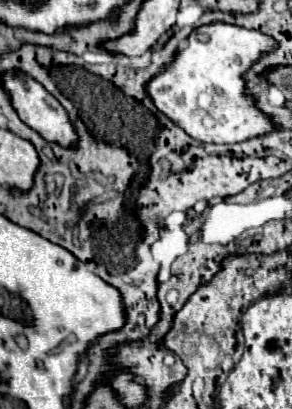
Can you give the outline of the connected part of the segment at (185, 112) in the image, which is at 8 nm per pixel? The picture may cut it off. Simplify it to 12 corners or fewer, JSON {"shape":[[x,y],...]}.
{"shape":[[194,28],[152,104],[200,142],[272,130],[242,74],[276,48],[256,30]]}

